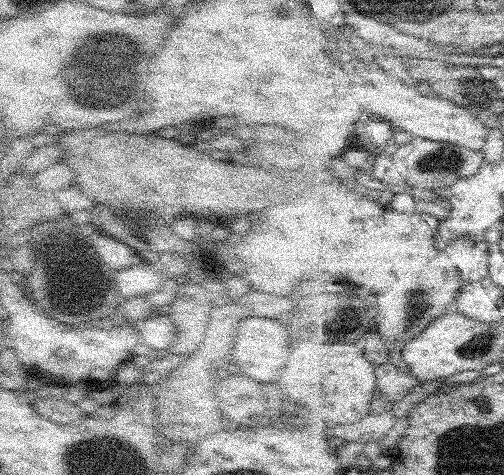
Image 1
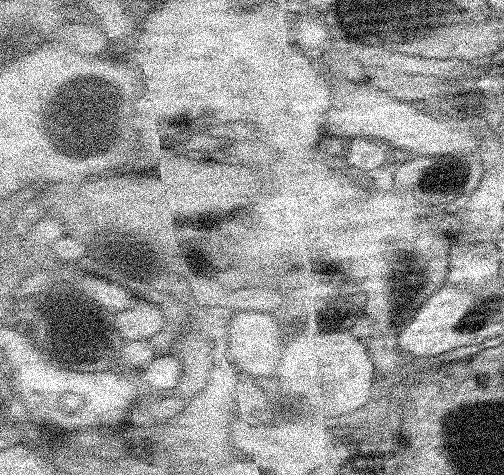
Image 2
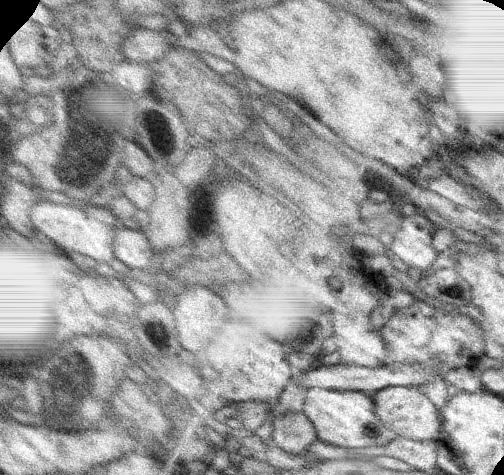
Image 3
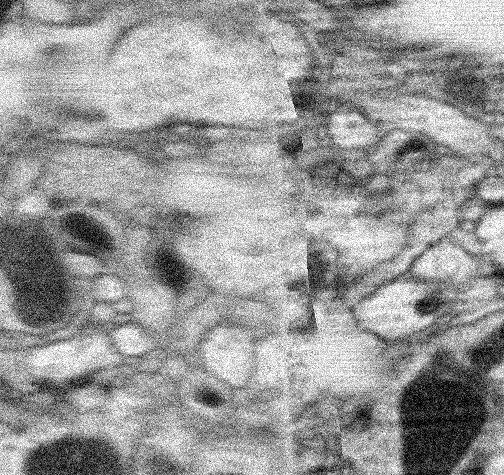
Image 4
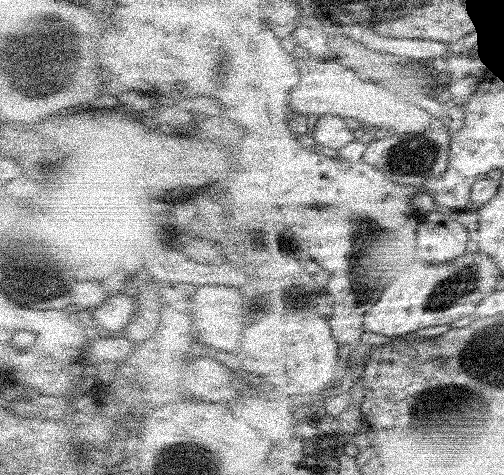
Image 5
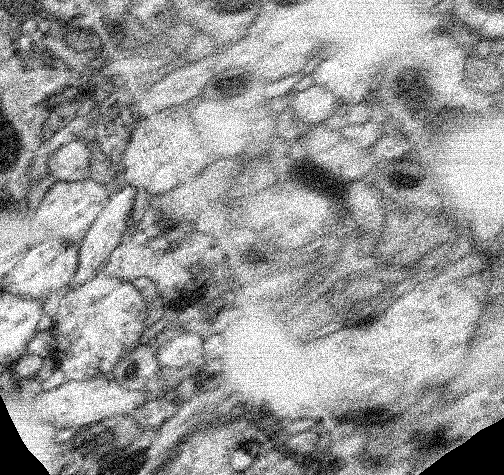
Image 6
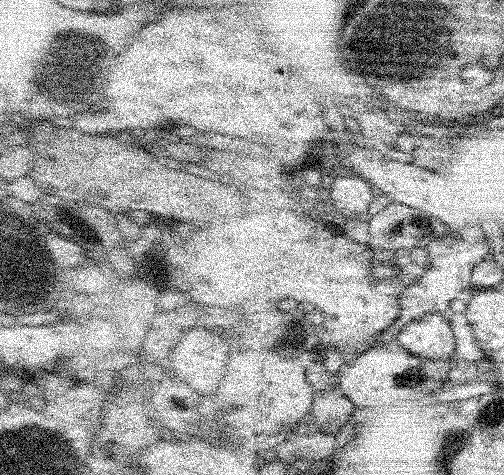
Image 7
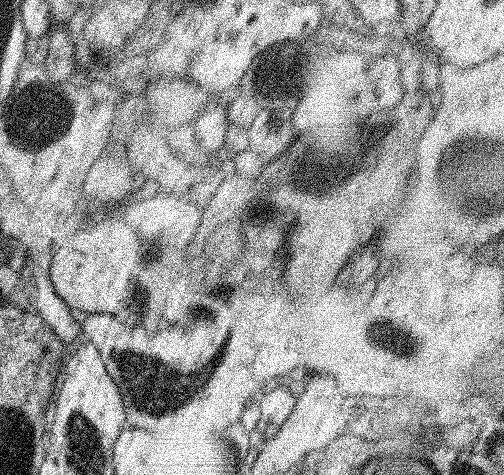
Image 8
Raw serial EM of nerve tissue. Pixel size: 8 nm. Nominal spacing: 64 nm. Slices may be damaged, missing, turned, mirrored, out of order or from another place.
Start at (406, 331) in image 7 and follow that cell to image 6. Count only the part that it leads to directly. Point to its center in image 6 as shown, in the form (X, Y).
(48, 266)

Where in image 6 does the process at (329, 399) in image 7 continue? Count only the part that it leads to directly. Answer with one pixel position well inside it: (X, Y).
(70, 163)

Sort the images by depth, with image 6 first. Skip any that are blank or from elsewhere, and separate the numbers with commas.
6, 3, 4, 7, 1, 2, 5, 8

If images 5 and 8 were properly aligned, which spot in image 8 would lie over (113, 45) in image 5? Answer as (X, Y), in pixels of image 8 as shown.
(453, 249)

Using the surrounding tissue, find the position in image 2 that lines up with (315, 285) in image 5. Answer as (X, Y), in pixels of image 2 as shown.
(350, 307)

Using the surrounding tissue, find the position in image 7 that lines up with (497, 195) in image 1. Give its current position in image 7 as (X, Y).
(468, 266)

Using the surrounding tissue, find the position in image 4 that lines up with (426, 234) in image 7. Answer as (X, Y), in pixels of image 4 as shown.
(427, 158)

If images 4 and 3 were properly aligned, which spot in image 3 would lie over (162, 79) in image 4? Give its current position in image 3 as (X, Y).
(306, 54)

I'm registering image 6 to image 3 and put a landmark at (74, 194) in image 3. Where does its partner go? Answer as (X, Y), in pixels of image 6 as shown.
(390, 75)

